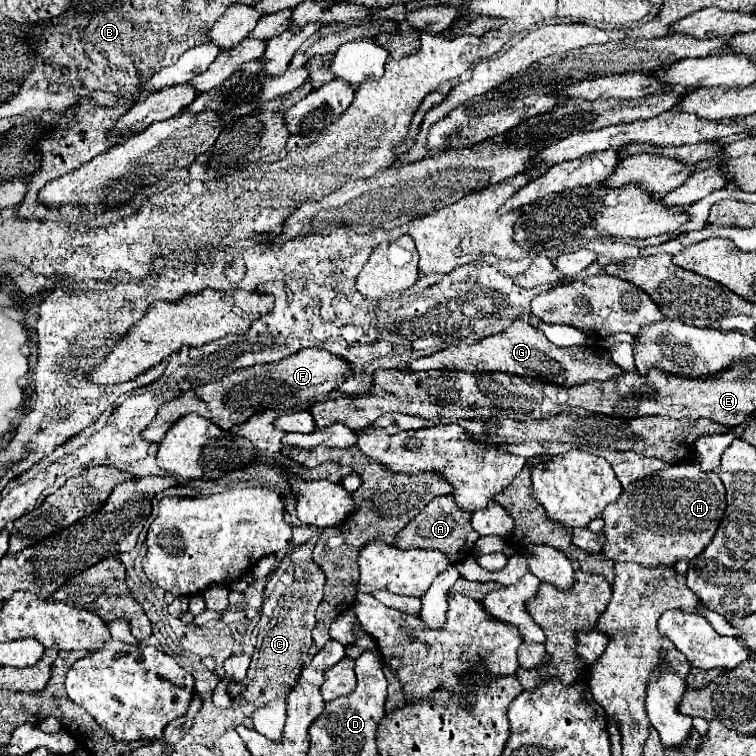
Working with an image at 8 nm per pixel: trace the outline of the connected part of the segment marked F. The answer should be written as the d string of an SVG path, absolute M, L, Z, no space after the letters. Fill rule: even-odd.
M304 348L298 350L292 356L282 358L280 362L272 364L258 364L250 368L242 368L232 372L230 376L206 384L198 388L198 394L194 390L188 390L186 394L180 394L172 402L166 402L156 418L152 420L150 428L144 430L144 438L148 442L160 442L170 426L174 426L182 416L190 412L198 412L200 416L212 420L224 430L230 430L236 424L246 422L252 414L258 414L262 410L284 410L284 408L296 408L298 404L310 402L314 398L320 398L334 392L346 378L352 376L352 368L348 360L324 350L324 348Z

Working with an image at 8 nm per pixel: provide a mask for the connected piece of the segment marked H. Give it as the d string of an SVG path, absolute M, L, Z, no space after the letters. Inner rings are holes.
M696 464L668 466L648 478L642 478L640 482L628 486L620 494L620 498L614 504L606 506L606 510L602 512L602 520L606 522L604 528L606 544L602 548L602 554L604 558L614 562L636 562L642 566L660 566L660 564L674 566L680 558L692 560L714 538L726 508L724 496L726 492L722 480L714 472L700 470L700 466Z

